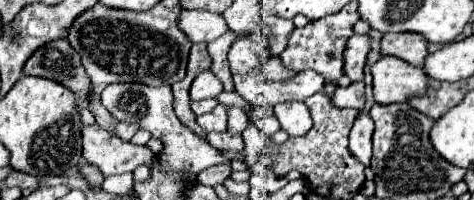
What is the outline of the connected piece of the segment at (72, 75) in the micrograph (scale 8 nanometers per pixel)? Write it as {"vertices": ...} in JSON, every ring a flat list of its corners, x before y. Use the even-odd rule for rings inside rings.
{"vertices":[[53,40,41,46,41,50,37,50,37,54,33,54,33,58,25,64,23,74,49,78,63,84,85,106,91,100,91,80,81,64,81,56,69,46,67,40]]}

